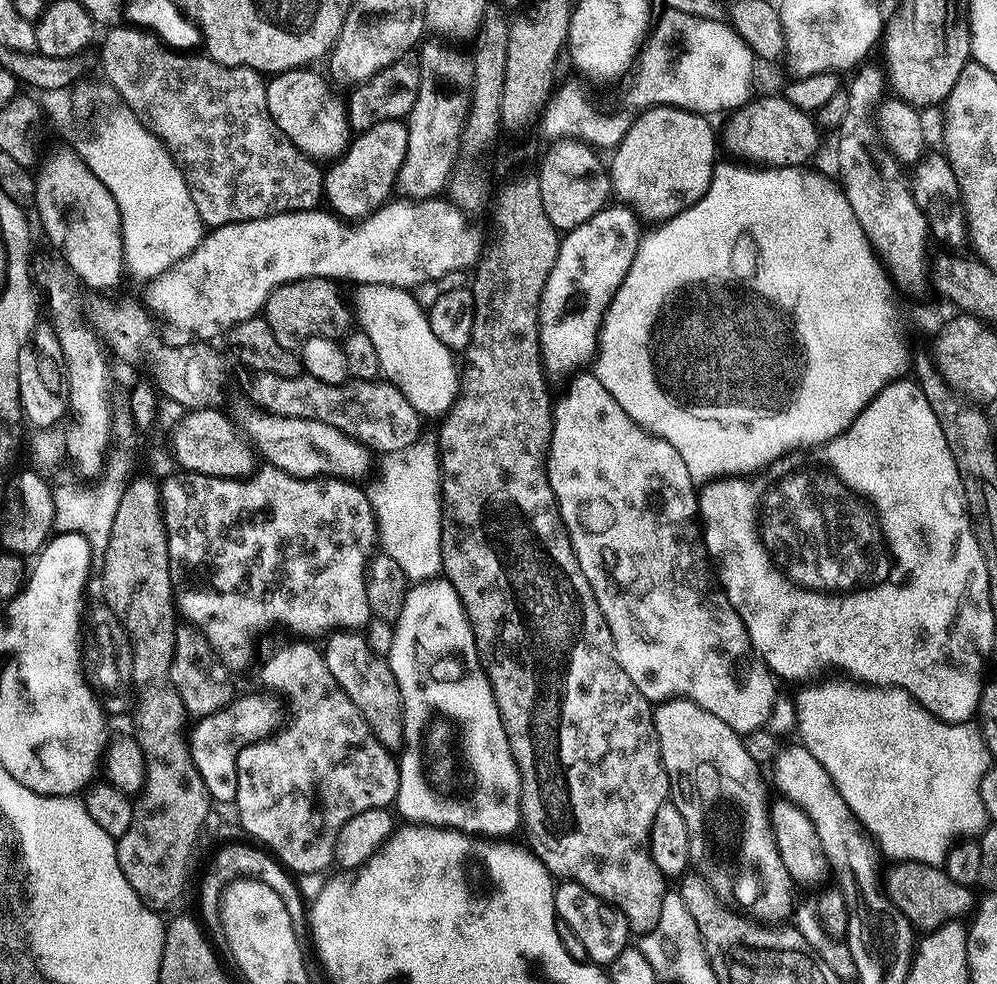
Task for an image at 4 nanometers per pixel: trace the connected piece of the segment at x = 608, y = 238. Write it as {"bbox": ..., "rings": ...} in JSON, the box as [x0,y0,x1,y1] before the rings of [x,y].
{"bbox":[540,202,642,369],"rings":[[[620,202],[609,203],[594,218],[582,222],[582,226],[574,226],[574,230],[563,233],[560,238],[560,253],[554,262],[554,270],[550,270],[550,278],[546,278],[546,286],[540,299],[540,354],[545,369],[581,367],[584,359],[591,357],[596,351],[600,323],[604,311],[608,308],[612,296],[618,290],[634,262],[634,254],[638,254],[642,235],[642,220],[631,207]]]}

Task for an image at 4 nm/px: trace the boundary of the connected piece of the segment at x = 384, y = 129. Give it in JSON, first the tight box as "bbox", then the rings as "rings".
{"bbox":[322,120,408,222],"rings":[[[383,120],[372,126],[370,130],[359,133],[349,143],[348,151],[335,157],[323,173],[324,190],[322,196],[326,204],[328,200],[329,205],[327,204],[327,207],[344,222],[359,222],[379,210],[384,204],[388,203],[397,187],[407,149],[408,125],[404,120]]]}

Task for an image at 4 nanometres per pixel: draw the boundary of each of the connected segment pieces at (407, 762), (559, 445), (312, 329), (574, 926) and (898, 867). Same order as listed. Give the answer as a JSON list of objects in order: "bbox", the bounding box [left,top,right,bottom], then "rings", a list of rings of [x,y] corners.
[{"bbox":[387,578,522,838],"rings":[[[447,578],[435,580],[421,580],[413,583],[406,594],[406,602],[402,608],[402,614],[394,622],[393,646],[387,657],[390,670],[398,682],[400,691],[400,726],[402,729],[402,747],[398,752],[400,765],[400,777],[398,778],[398,794],[396,795],[395,811],[405,816],[408,824],[423,824],[429,828],[449,828],[454,832],[467,834],[469,837],[488,836],[484,838],[508,838],[515,828],[522,824],[520,815],[520,795],[522,794],[522,782],[520,771],[514,762],[514,754],[510,750],[510,742],[506,738],[504,723],[500,717],[500,711],[496,705],[496,699],[492,693],[492,687],[484,667],[480,664],[480,655],[476,649],[474,630],[470,626],[468,616],[464,613],[462,602],[458,598],[458,590]]]},{"bbox":[546,370,777,734],"rings":[[[580,370],[568,384],[568,389],[554,400],[552,409],[552,436],[549,437],[546,447],[546,473],[548,485],[552,495],[556,497],[556,509],[560,512],[560,521],[572,540],[572,549],[576,555],[578,566],[582,566],[582,574],[586,574],[586,582],[594,590],[594,598],[610,626],[610,634],[614,642],[614,655],[616,660],[626,670],[626,678],[634,682],[634,686],[644,695],[649,702],[663,702],[669,698],[683,698],[693,700],[702,710],[710,710],[714,718],[722,718],[730,730],[747,734],[759,732],[765,727],[764,724],[772,716],[776,708],[776,684],[777,677],[773,676],[765,666],[764,661],[755,655],[752,650],[752,642],[748,637],[746,626],[742,618],[734,610],[724,593],[724,589],[714,579],[713,569],[707,552],[704,550],[702,529],[698,523],[698,488],[692,479],[690,470],[686,470],[686,462],[682,462],[682,454],[670,446],[660,436],[646,431],[598,382],[595,371]]]},{"bbox":[263,276,354,350],"rings":[[[324,276],[318,278],[302,278],[289,284],[279,284],[264,303],[263,317],[274,330],[274,338],[278,338],[281,346],[293,350],[299,349],[310,338],[325,336],[331,340],[340,340],[354,328],[354,312],[348,309],[344,296],[340,293],[341,285]]]},{"bbox":[554,880,630,966],"rings":[[[573,880],[557,883],[554,888],[554,906],[559,923],[572,931],[573,938],[584,947],[583,955],[591,963],[597,966],[612,964],[614,958],[618,958],[618,954],[622,954],[622,950],[629,947],[630,929],[627,918],[613,904],[590,894],[586,886]]]},{"bbox":[882,860,974,930],"rings":[[[913,860],[892,862],[887,866],[888,873],[882,876],[883,895],[913,929],[931,930],[942,926],[947,920],[967,917],[973,911],[974,900],[968,897],[969,889],[954,882],[954,878],[944,873],[943,867],[919,864]]]}]

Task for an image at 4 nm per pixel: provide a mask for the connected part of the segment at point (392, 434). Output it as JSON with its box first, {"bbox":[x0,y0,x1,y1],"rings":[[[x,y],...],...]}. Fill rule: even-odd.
{"bbox":[251,372,421,454],"rings":[[[257,372],[251,378],[252,400],[260,407],[257,409],[261,413],[326,422],[326,426],[342,430],[342,434],[362,442],[376,454],[406,450],[421,439],[420,413],[414,410],[414,406],[410,406],[410,402],[406,402],[402,390],[381,379],[349,379],[342,384],[327,384],[307,374],[279,376],[269,372]]]}

